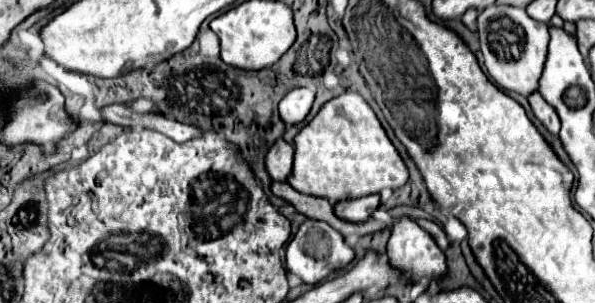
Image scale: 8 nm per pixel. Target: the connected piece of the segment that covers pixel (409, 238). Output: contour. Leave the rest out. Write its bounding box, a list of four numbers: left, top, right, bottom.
[387,215,447,283]

